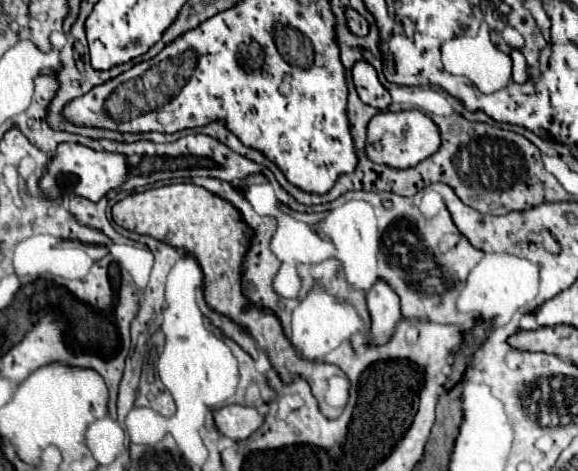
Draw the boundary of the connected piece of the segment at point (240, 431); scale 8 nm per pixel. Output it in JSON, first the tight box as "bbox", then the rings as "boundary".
{"bbox":[214,405,264,441],"boundary":[[[226,405],[214,411],[214,425],[218,433],[230,437],[232,441],[248,439],[260,425],[264,417],[254,407]]]}

